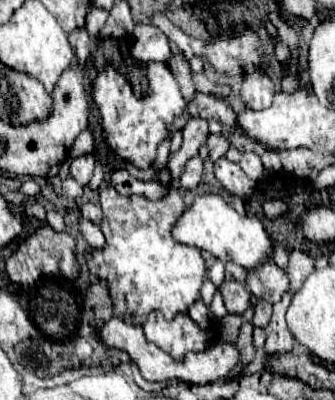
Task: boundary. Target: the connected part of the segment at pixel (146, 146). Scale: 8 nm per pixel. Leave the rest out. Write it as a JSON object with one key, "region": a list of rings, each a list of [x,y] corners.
{"region":[[[148,63],[146,77],[150,91],[144,99],[137,98],[127,79],[110,65],[94,81],[94,101],[100,109],[106,141],[116,155],[130,161],[138,169],[148,169],[154,163],[156,147],[168,135],[168,125],[186,109],[186,101],[182,99],[178,83],[166,63]]]}

